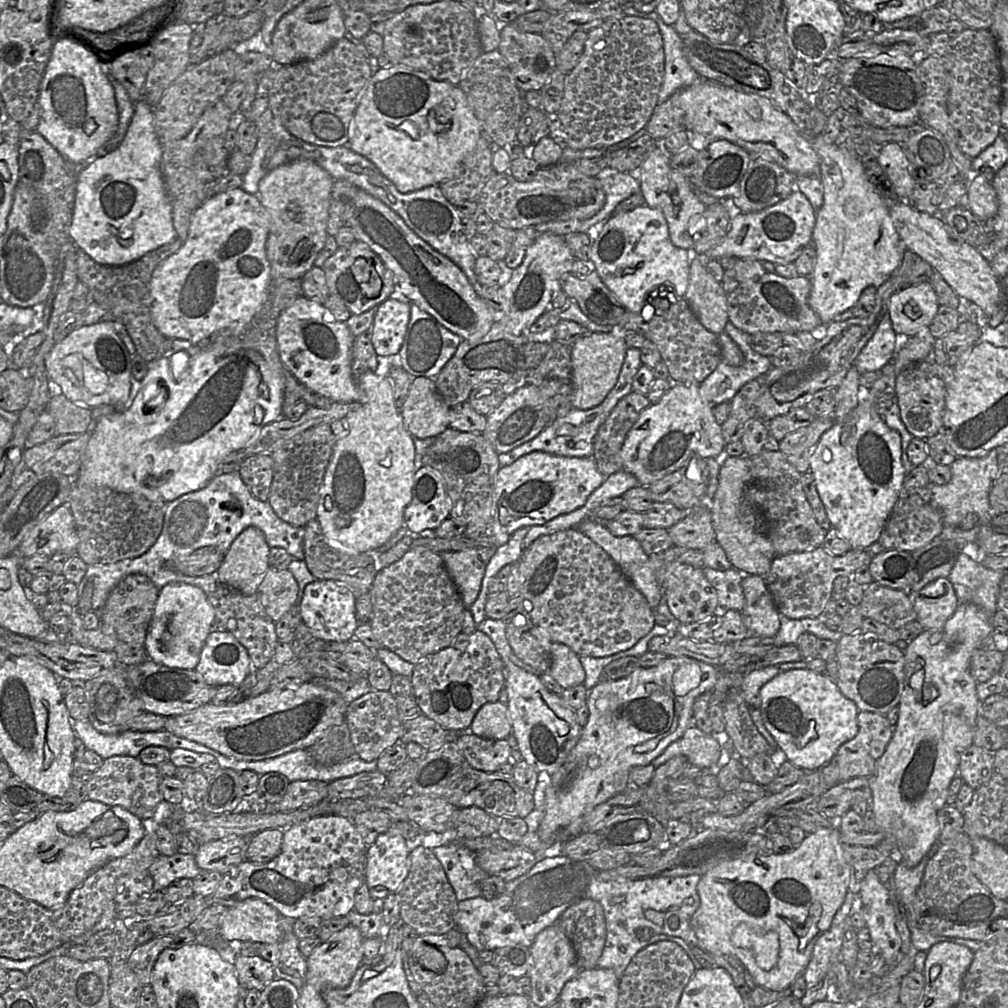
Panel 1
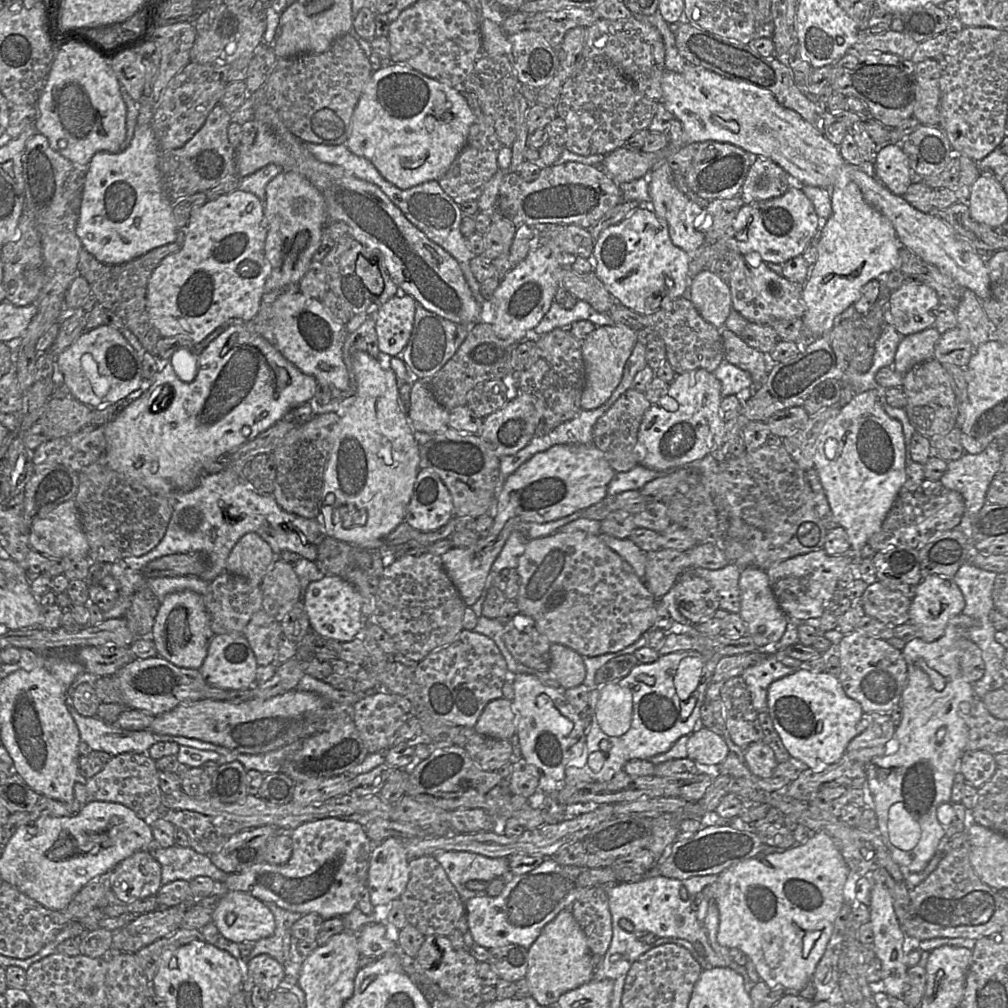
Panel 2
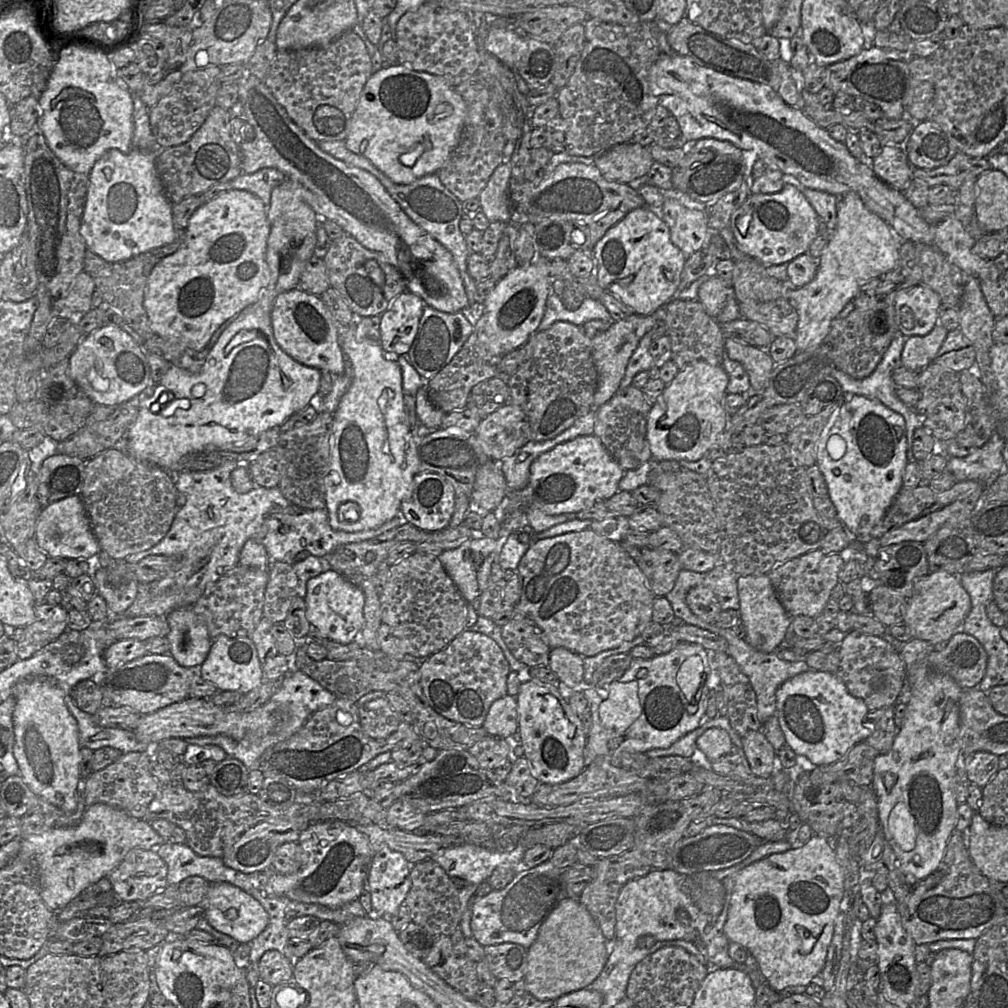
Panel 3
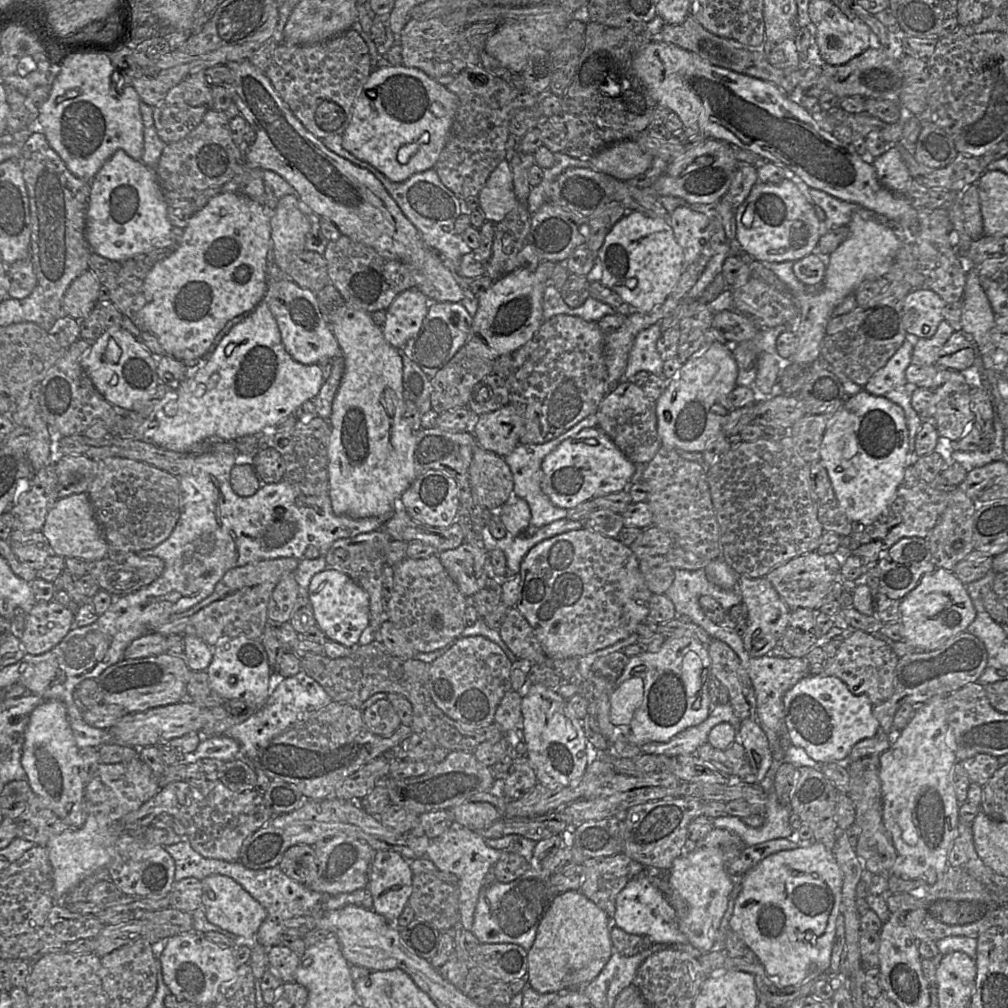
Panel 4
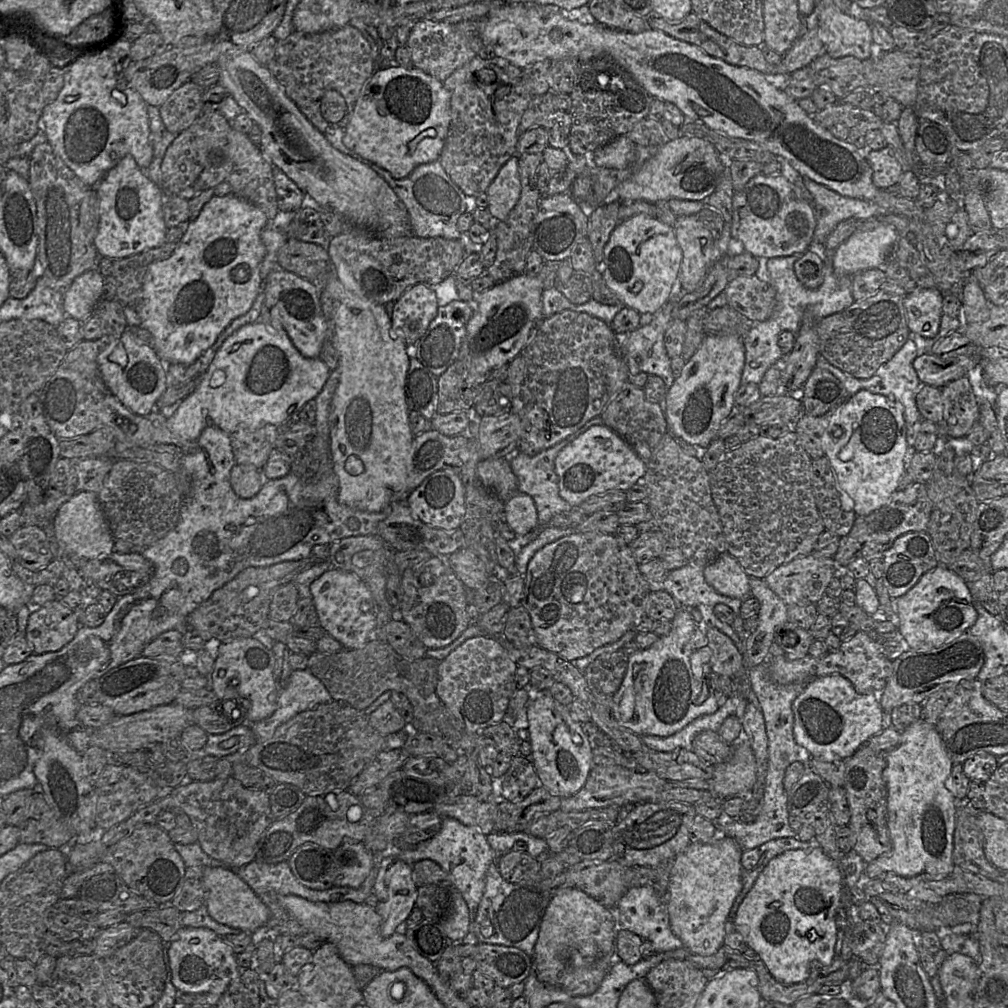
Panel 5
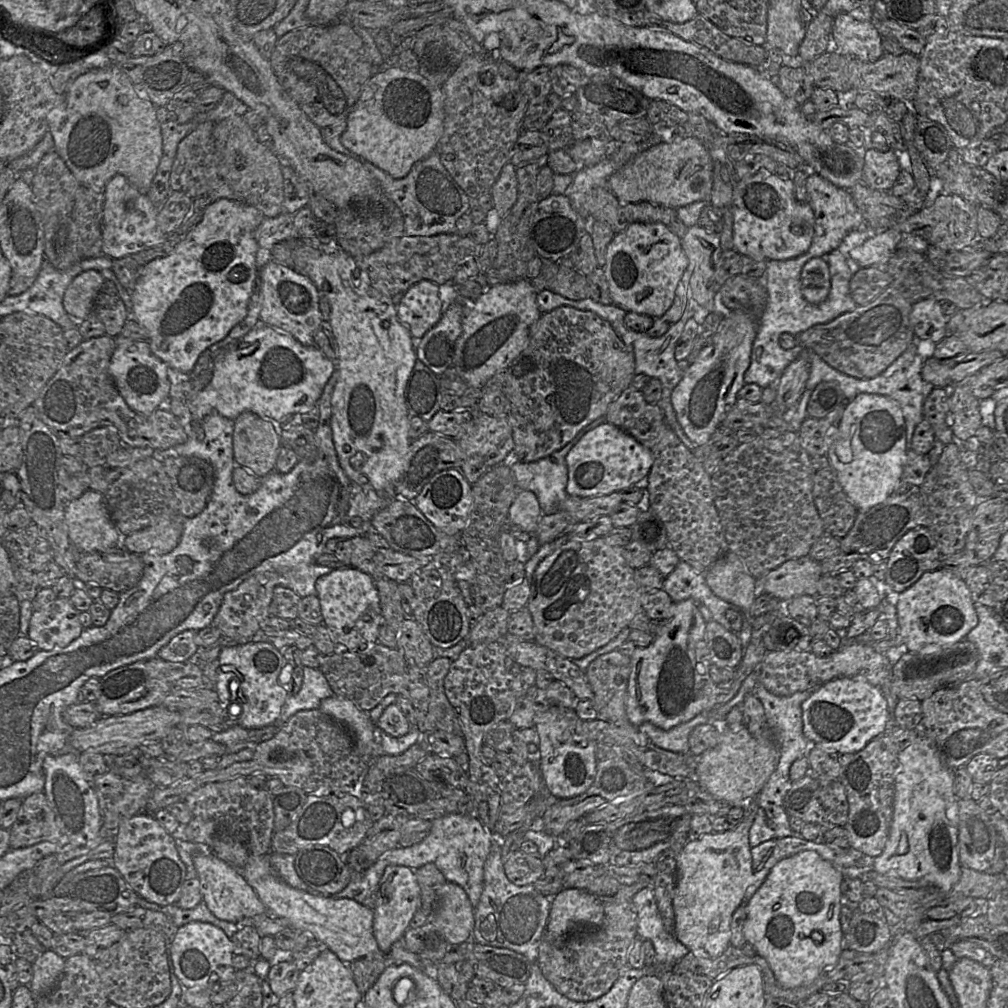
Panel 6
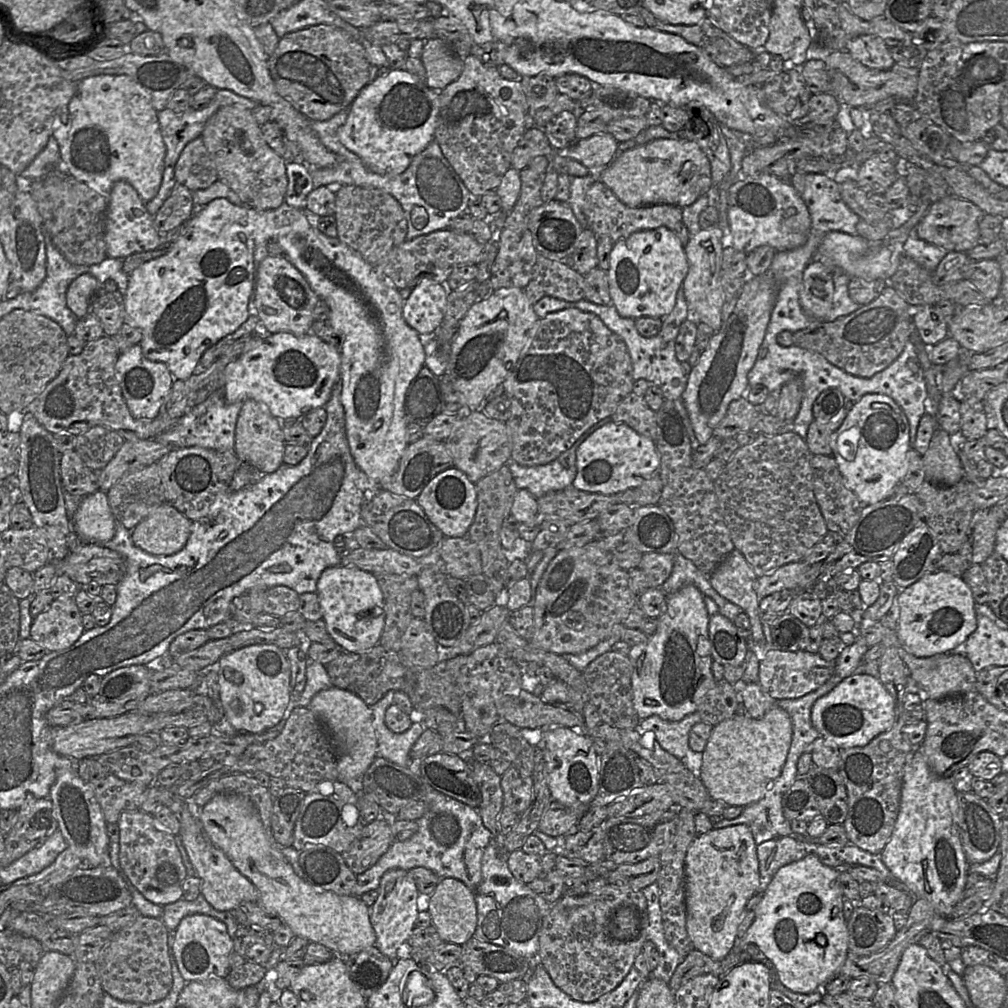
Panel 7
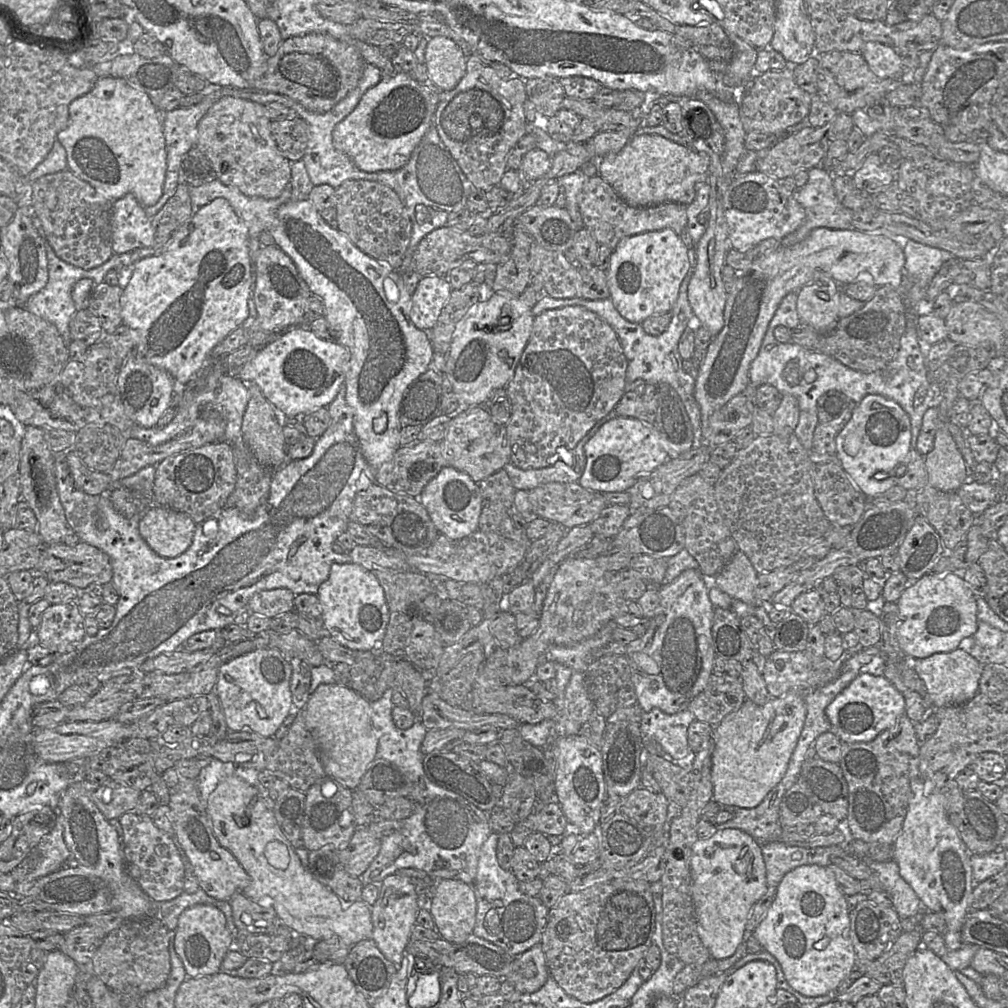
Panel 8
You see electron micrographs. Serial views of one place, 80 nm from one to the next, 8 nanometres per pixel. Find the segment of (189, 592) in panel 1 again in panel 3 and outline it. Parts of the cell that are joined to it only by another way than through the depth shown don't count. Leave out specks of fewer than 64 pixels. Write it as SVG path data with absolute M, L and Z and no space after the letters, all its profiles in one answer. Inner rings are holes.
M192 607L173 610L167 616L170 655L183 667L199 668L206 660L212 639L207 626Z

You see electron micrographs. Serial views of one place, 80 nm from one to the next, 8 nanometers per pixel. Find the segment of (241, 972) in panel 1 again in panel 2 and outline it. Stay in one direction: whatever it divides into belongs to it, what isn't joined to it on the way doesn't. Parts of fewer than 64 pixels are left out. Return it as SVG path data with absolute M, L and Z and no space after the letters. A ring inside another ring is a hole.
M267 954L255 956L246 965L248 975L255 985L265 987L267 992L275 989L286 978L283 966Z

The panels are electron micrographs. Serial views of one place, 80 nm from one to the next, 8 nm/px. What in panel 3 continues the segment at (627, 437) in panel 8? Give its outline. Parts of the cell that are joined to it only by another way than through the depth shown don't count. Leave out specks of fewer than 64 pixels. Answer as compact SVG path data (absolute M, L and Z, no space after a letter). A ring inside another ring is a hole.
M594 434L578 436L556 445L533 461L527 486L518 494L509 493L509 513L526 507L539 509L548 515L582 511L598 501L609 499L619 491L619 481L624 472L625 470L610 456L598 437Z

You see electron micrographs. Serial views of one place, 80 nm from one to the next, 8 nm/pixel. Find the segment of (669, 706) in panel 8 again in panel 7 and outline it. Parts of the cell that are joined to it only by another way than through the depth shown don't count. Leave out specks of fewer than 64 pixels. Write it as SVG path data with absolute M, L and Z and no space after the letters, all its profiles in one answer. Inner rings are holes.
M687 585L667 595L666 612L656 619L656 631L645 642L631 646L628 655L632 663L633 704L640 720L657 715L663 720L676 722L695 713L705 701L707 693L716 686L711 669L713 659L708 633L710 615L704 595L694 585Z

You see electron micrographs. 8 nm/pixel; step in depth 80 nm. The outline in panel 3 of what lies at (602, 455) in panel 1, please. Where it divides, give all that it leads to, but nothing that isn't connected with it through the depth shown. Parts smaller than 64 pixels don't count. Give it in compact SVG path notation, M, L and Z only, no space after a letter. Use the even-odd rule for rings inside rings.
M632 385L618 389L613 397L596 409L593 434L598 437L610 456L625 470L635 469L652 458L647 439L647 420L652 404L643 391Z

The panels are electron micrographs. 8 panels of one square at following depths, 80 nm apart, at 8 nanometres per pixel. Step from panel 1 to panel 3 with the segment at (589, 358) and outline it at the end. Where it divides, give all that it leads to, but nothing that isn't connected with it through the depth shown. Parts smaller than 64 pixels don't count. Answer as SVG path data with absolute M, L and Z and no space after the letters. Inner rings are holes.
M634 313L625 319L613 322L606 331L591 339L593 360L598 373L597 388L594 394L595 408L606 403L618 391L629 358L637 348L641 338L656 322L653 314L638 315Z

